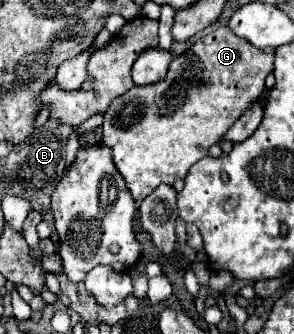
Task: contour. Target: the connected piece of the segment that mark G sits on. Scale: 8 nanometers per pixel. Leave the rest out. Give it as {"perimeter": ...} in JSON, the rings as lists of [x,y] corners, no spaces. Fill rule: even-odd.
{"perimeter":[[[221,26],[197,40],[193,48],[175,58],[169,66],[167,78],[151,86],[133,86],[127,94],[115,98],[105,112],[99,144],[111,148],[113,164],[127,182],[129,192],[137,202],[147,198],[159,184],[173,184],[185,178],[189,168],[199,162],[209,146],[217,144],[221,136],[239,120],[239,116],[261,98],[265,78],[273,70],[273,52],[265,52],[249,44],[245,38],[235,36],[227,26]]]}

